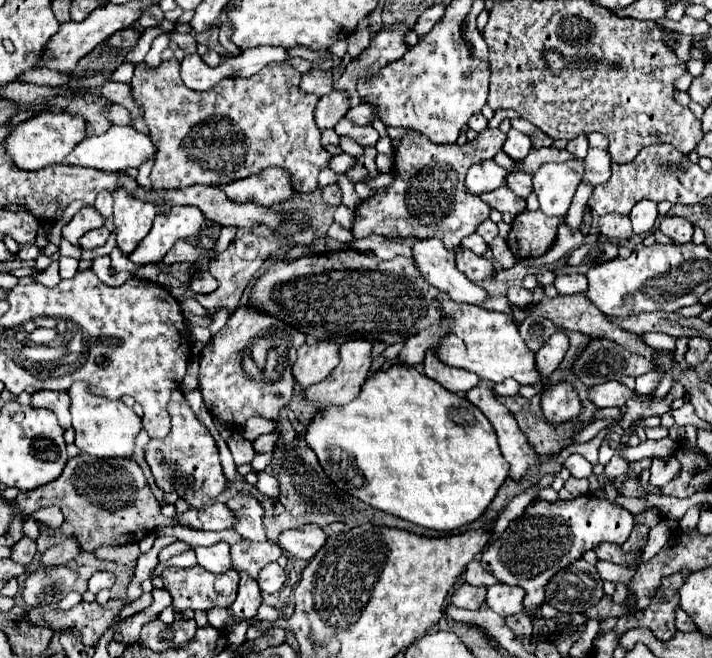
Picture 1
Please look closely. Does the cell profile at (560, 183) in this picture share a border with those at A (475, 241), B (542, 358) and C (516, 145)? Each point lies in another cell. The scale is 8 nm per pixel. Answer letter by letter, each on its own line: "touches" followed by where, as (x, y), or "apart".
A: apart
B: apart
C: apart

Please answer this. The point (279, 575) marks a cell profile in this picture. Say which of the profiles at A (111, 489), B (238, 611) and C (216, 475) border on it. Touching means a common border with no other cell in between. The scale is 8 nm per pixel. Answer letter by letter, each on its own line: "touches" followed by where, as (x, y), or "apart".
A: apart
B: touches (258, 587)
C: apart

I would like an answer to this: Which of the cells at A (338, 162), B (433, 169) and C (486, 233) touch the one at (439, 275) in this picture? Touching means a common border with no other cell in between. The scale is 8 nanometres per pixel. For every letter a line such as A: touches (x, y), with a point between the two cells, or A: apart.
A: apart
B: touches (439, 242)
C: apart

